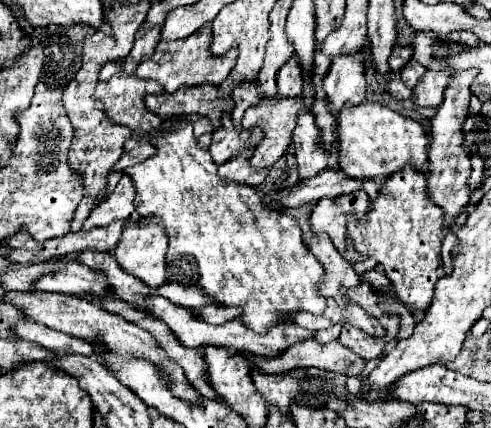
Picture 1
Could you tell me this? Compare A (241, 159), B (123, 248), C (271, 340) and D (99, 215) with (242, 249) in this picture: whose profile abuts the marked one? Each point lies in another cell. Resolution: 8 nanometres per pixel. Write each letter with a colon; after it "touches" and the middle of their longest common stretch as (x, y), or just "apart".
A: touches (235, 180)
B: touches (167, 238)
C: touches (255, 330)
D: touches (135, 193)

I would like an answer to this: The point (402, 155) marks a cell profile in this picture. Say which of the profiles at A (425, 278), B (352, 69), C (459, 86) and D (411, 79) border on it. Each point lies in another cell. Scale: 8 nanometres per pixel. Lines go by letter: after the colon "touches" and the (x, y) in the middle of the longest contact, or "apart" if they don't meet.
A: touches (402, 168)
B: touches (350, 104)
C: touches (427, 153)
D: apart

